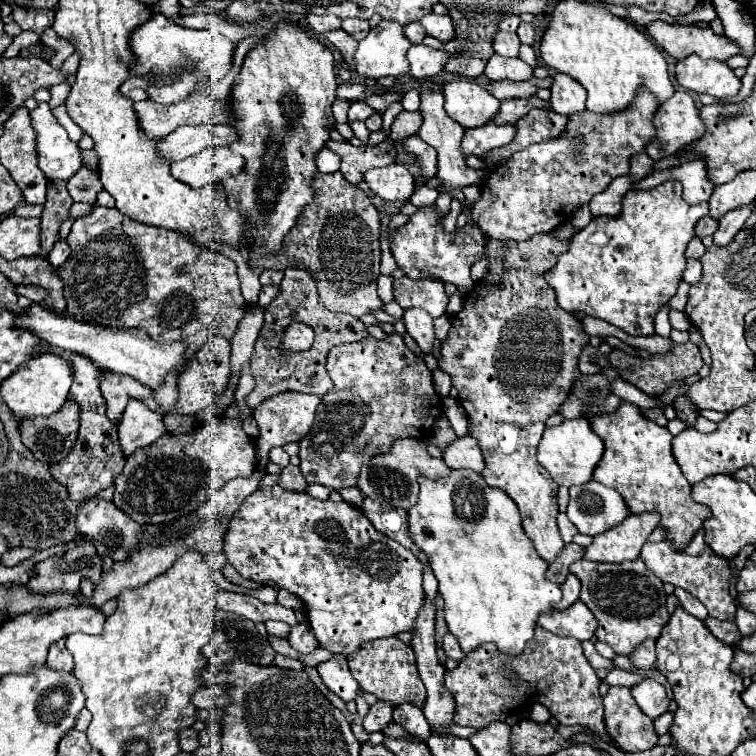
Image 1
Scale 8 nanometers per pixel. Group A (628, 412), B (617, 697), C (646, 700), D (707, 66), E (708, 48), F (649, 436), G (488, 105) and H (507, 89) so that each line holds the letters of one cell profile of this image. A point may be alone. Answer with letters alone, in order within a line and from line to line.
A F
B
C
D
E
G
H

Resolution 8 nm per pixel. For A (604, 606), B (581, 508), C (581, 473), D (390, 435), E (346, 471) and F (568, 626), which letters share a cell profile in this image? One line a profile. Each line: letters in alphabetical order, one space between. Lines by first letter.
A
B
C
D E
F

